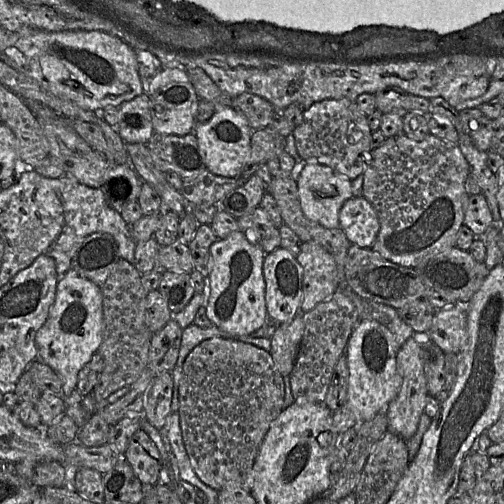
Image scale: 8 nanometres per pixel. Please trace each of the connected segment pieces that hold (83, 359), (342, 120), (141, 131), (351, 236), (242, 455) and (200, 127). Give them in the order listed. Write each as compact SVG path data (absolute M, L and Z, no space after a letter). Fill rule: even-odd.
M70 268L57 282L54 303L35 336L36 360L48 365L60 376L64 397L76 389L80 370L98 352L102 338L101 288Z
M327 99L311 105L304 110L300 125L295 126L293 136L298 154L304 163L317 163L333 168L338 173L350 180L355 179L364 171L368 165L368 159L372 153L372 131L365 116L359 109L356 102L349 100Z
M143 93L122 103L119 107L120 121L116 127L125 144L147 144L154 134L149 96Z
M353 196L344 202L339 223L349 242L362 248L371 248L380 230L377 212L364 196Z
M214 337L192 349L184 361L179 386L180 427L191 466L204 484L216 491L242 488L250 492L255 457L271 423L283 410L284 393L284 378L271 354L262 348L234 338Z
M231 107L217 108L205 123L195 124L195 135L206 169L217 176L238 177L250 155L252 129L247 118Z

